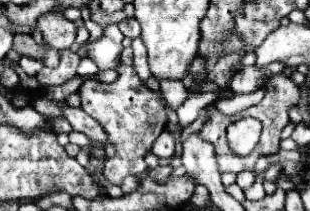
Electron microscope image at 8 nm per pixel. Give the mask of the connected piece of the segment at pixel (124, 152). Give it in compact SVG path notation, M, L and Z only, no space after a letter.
M119 65L117 67L117 81L113 83L99 83L93 79L87 79L79 93L81 93L81 107L85 113L89 113L93 119L101 123L101 127L107 131L111 143L115 145L117 153L115 157L105 161L103 175L115 183L121 185L121 181L127 175L139 175L147 171L147 165L143 161L145 153L151 149L153 141L157 135L163 131L163 121L165 121L165 105L163 97L157 91L151 91L143 79L139 79L137 71L133 65Z

